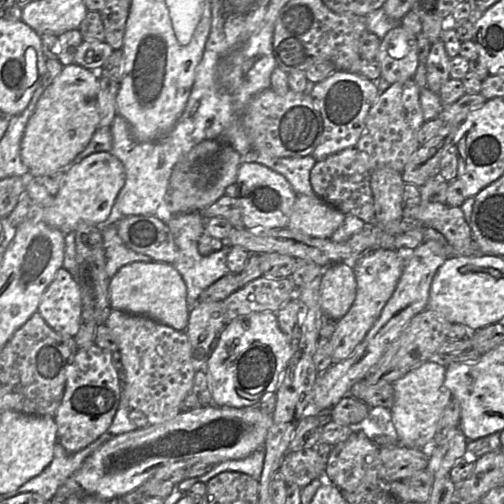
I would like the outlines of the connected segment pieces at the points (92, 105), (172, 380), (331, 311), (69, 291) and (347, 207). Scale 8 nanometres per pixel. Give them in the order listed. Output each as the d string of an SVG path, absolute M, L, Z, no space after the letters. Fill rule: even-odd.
M76 63L64 66L58 77L45 89L27 123L21 141L21 158L30 176L38 178L58 171L65 174L67 171L65 167L69 166L87 147L93 134L99 128L98 92L99 74Z
M115 309L111 310L105 325L118 343L124 365L123 393L131 409L143 412L150 425L176 417L181 412L182 402L192 392L196 374L185 331L176 331L149 317Z
M335 263L323 270L320 302L324 318L336 323L351 308L356 298L354 269L348 264Z
M60 268L42 295L38 312L57 333L75 337L82 314L81 291L73 276Z
M356 147L347 148L339 153L319 160L310 172L310 183L315 195L345 215L354 215L366 225L374 225L375 205L371 188L373 170L368 167L365 155Z

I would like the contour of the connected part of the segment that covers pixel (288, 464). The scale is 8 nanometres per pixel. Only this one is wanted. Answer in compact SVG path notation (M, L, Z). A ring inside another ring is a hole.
M315 447L297 452L288 451L279 471L287 484L296 484L304 488L313 480L323 478L327 461L328 459L323 458Z

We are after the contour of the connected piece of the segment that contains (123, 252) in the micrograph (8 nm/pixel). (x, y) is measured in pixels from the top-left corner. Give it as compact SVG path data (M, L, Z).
M103 225L101 233L105 247L106 272L110 279L127 264L153 261L149 256L129 249L118 235L115 225Z

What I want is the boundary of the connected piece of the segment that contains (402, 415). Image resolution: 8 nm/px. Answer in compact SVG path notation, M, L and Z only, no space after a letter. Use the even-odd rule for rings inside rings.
M437 358L412 369L392 384L394 402L390 417L396 429L399 444L420 450L429 450L435 436L441 414L453 398L444 385L446 367Z

